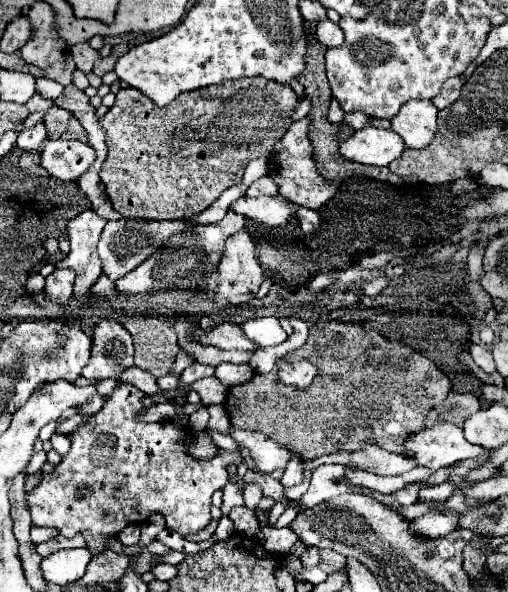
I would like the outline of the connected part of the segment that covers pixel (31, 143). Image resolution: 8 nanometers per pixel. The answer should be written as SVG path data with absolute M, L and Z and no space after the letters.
M38 122L34 128L20 132L16 144L22 150L28 150L28 152L40 152L42 146L44 146L44 140L46 140L46 128L44 128L42 122Z

